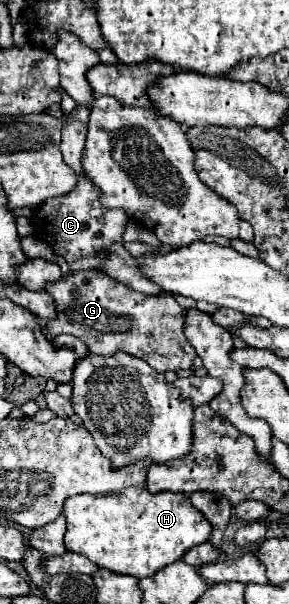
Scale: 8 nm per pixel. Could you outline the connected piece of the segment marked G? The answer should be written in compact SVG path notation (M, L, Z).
M92 270L68 274L54 286L46 286L46 292L50 292L58 306L58 318L46 324L52 338L62 332L72 334L94 354L114 354L122 350L146 360L162 374L188 370L196 358L194 348L182 334L184 308L170 294L162 294L162 298L138 294L108 274L94 274Z

